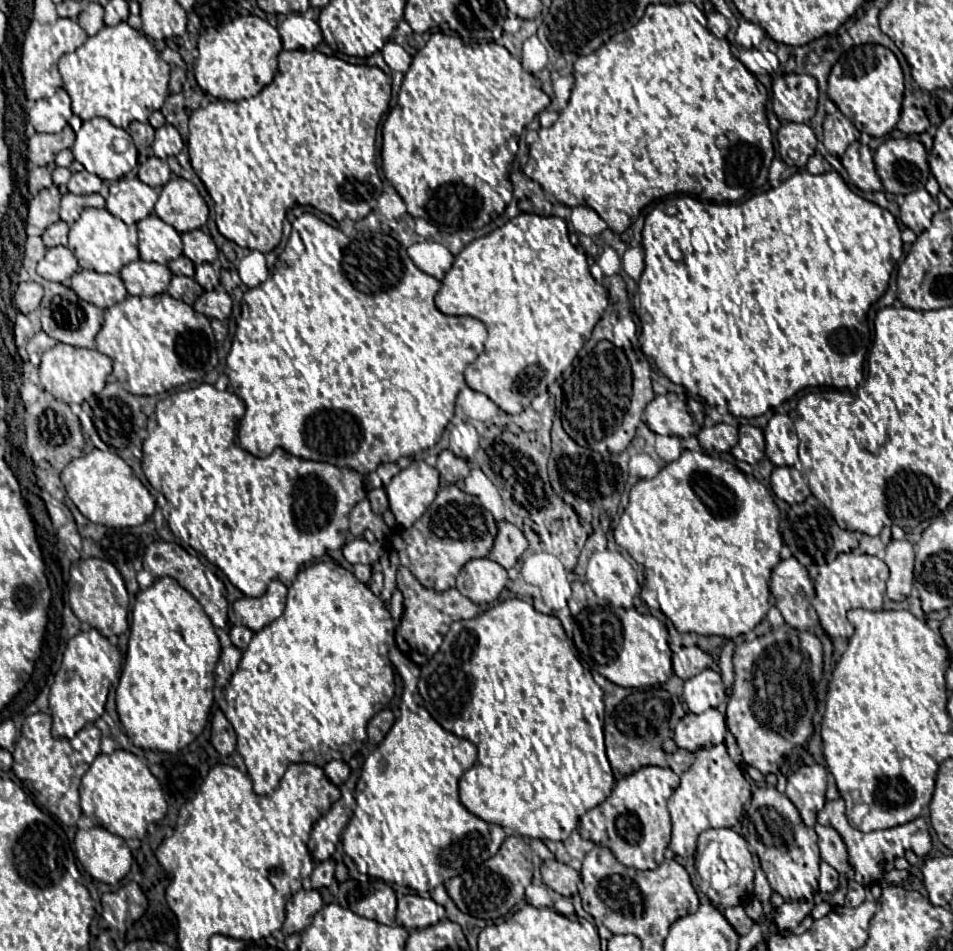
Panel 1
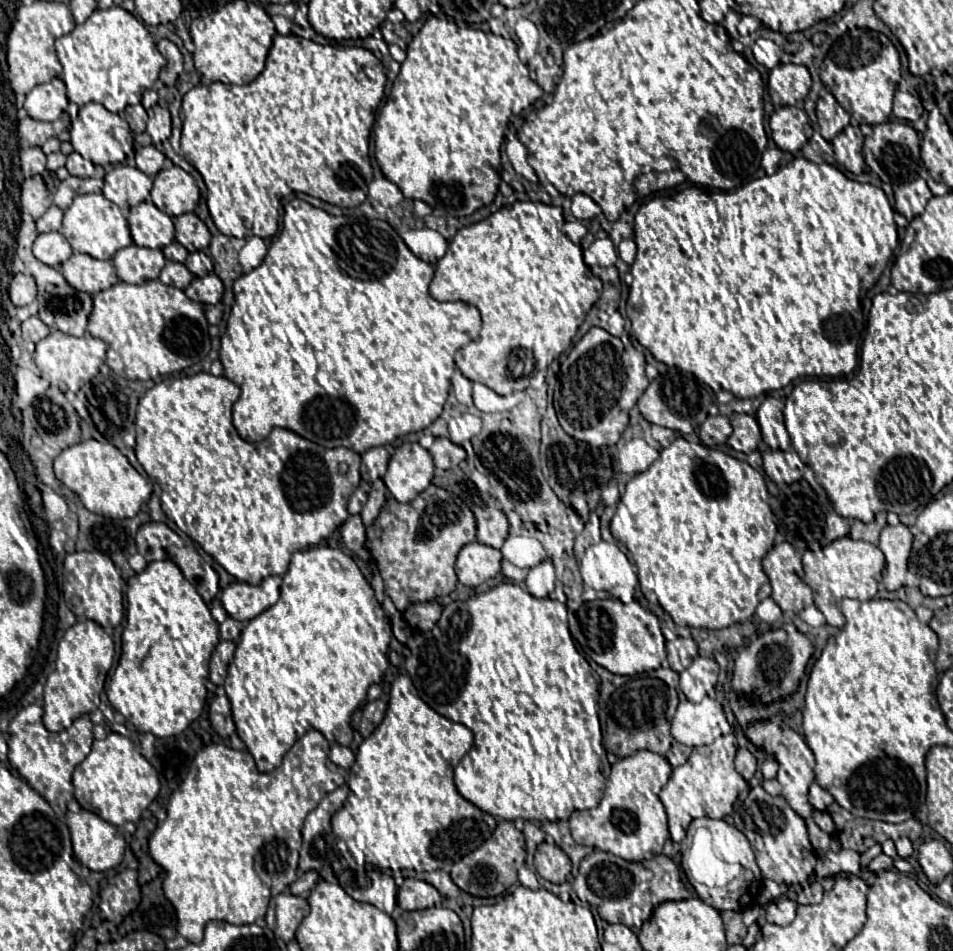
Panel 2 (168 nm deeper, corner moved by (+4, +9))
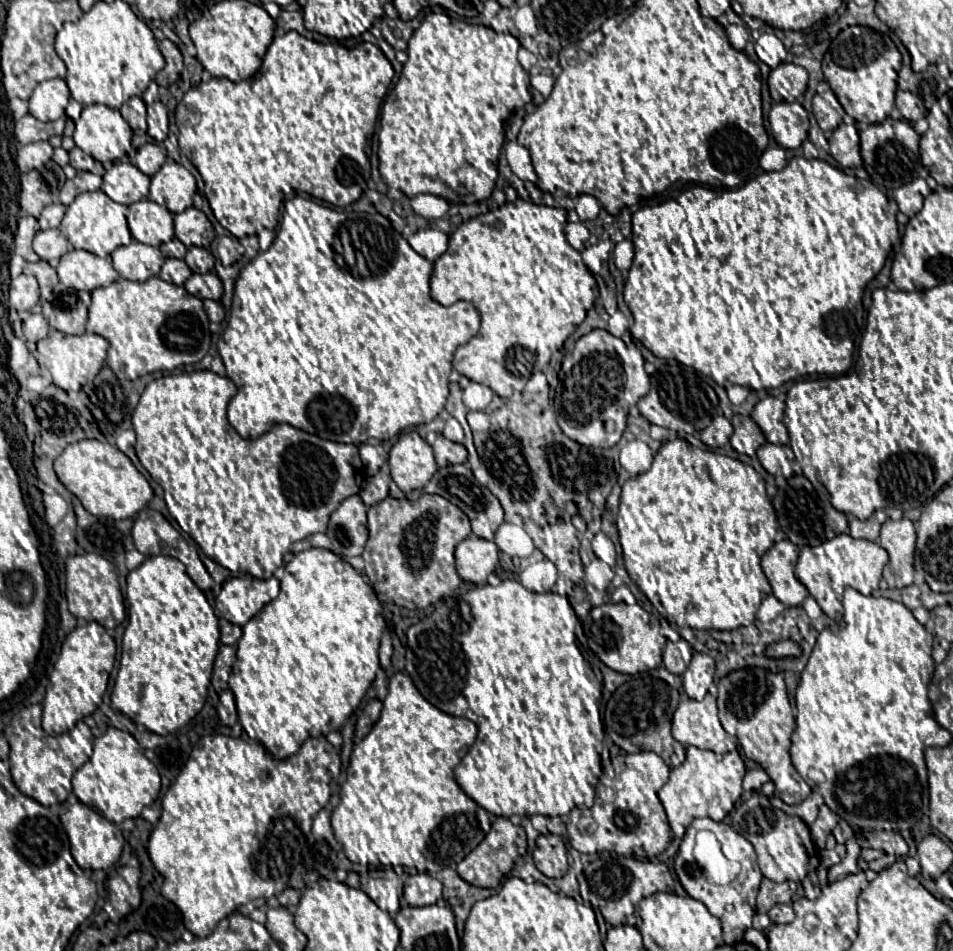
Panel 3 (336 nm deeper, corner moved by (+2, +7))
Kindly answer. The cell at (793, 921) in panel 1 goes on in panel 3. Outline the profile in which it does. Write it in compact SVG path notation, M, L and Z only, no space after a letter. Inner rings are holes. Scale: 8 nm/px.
M776 904L776 906L768 912L768 916L770 916L770 920L772 920L774 924L790 924L790 922L794 920L794 910L792 910L792 906L788 906L788 904Z

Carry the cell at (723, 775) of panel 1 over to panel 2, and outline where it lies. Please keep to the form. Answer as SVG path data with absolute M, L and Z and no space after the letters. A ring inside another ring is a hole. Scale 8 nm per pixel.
M718 738L712 748L710 746L700 746L694 748L690 758L672 770L672 776L668 784L660 790L660 800L666 808L668 814L668 824L670 824L670 836L674 842L682 842L686 836L686 828L690 820L700 818L700 816L710 816L710 818L724 818L732 812L732 806L742 790L748 788L744 778L734 770L734 756L736 756L736 746L726 744L728 740Z

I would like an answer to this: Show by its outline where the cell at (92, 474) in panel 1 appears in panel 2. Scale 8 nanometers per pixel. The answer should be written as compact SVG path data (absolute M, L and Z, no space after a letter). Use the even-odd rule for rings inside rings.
M84 440L62 450L54 460L54 474L64 486L80 496L86 510L108 518L136 516L140 506L146 504L152 494L152 484L138 474L128 458L110 442L102 444L98 440Z

